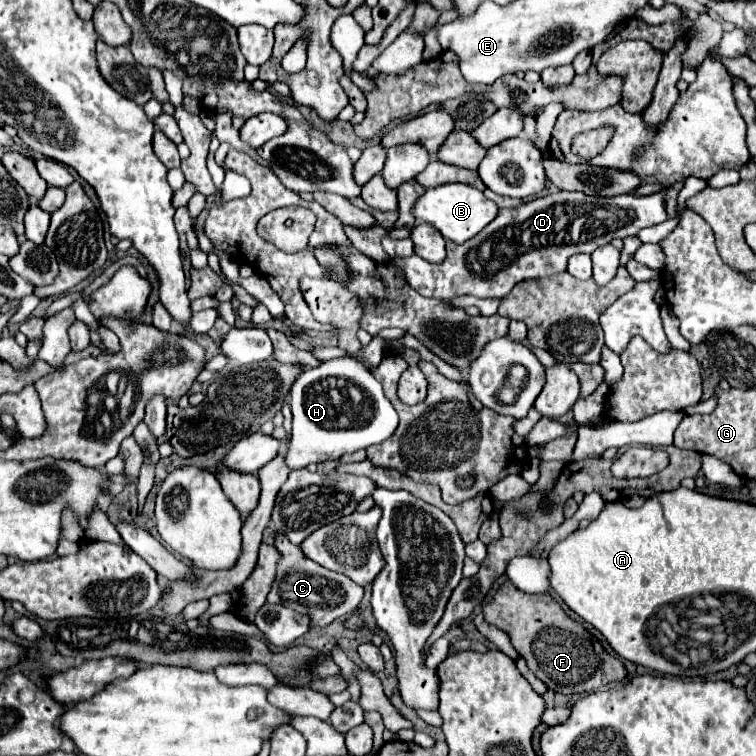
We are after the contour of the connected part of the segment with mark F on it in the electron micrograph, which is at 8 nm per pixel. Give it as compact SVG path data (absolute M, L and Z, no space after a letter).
M507 580L483 608L483 614L491 626L509 634L511 644L527 660L529 670L555 692L587 694L627 676L621 658L611 656L599 638L589 634L583 624L569 618L551 594L527 594Z

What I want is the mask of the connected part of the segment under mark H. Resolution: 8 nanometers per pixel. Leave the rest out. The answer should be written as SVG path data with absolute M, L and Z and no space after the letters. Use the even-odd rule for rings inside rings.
M349 356L321 362L317 368L307 368L291 388L289 406L293 412L293 432L285 462L291 470L333 462L343 454L381 444L391 438L399 422L393 404L387 402L375 376Z

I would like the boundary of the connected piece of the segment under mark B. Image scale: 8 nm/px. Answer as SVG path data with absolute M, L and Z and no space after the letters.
M447 184L435 190L427 190L423 198L415 204L415 210L413 210L419 224L427 222L435 226L443 234L443 238L451 242L467 242L469 238L479 234L497 216L497 212L499 208L493 200L485 198L481 190L475 190L467 184Z

